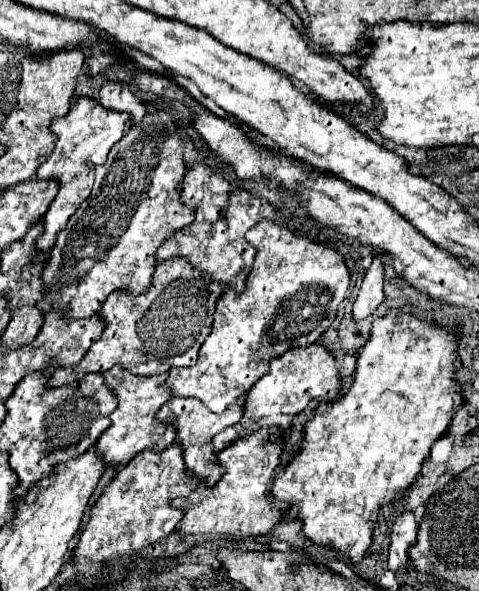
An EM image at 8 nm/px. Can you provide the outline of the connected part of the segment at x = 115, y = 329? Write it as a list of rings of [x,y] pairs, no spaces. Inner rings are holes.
[[[169,258],[159,262],[145,294],[133,296],[129,290],[109,294],[101,308],[101,318],[107,322],[101,338],[89,348],[77,366],[77,378],[87,372],[107,372],[119,364],[133,374],[159,374],[173,366],[193,366],[199,346],[211,332],[217,300],[223,294],[223,284],[205,278],[185,258]]]

